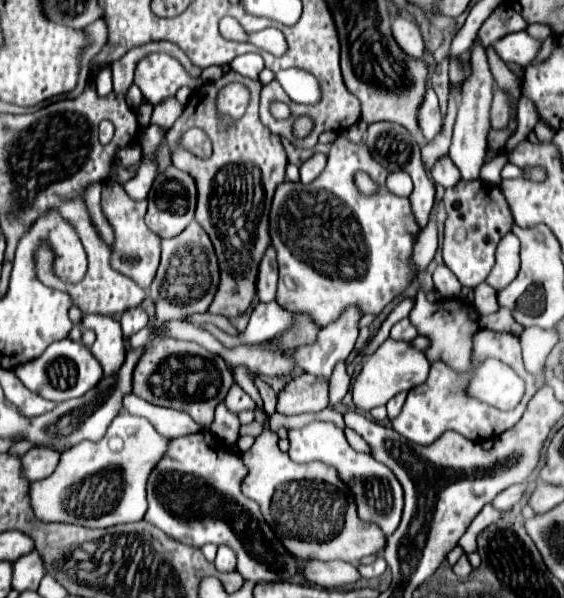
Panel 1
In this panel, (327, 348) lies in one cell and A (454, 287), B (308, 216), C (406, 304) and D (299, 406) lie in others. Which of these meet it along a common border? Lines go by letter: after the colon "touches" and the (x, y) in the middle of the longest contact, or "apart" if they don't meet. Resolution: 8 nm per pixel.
A: apart
B: touches (342, 314)
C: apart
D: touches (316, 375)

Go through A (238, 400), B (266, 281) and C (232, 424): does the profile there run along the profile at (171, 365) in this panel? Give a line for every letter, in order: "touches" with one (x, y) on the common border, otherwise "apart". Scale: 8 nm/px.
A: touches (227, 392)
B: apart
C: touches (214, 413)

